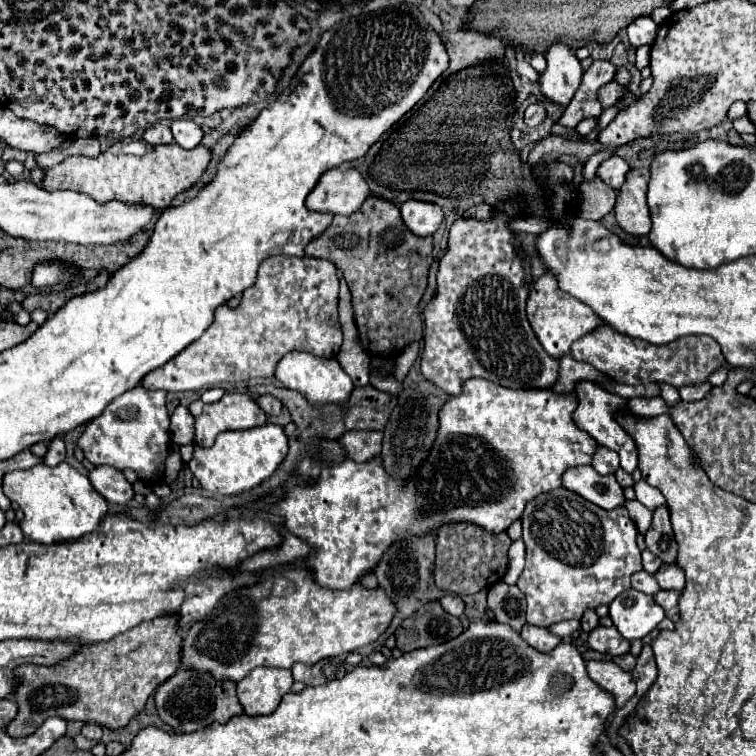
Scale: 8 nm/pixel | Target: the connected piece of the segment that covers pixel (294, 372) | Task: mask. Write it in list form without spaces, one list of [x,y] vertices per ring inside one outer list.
[[[290,352],[286,354],[278,368],[276,368],[276,378],[292,390],[298,390],[312,406],[322,406],[322,404],[344,404],[348,402],[354,384],[352,378],[344,372],[344,368],[338,364],[336,358],[318,358],[314,354],[306,352]]]

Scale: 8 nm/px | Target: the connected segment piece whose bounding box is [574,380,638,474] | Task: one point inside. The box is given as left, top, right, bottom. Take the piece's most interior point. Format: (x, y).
(597, 413)

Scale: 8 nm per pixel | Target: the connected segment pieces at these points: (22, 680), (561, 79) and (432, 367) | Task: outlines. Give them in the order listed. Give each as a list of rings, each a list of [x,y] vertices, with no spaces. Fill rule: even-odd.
[[[160,616],[150,622],[142,622],[128,632],[116,634],[114,638],[106,642],[98,642],[94,646],[78,648],[76,654],[72,654],[68,660],[58,662],[54,666],[36,666],[36,664],[22,664],[16,670],[18,688],[14,690],[14,702],[18,704],[16,718],[6,726],[6,734],[20,738],[32,734],[46,718],[60,716],[66,722],[78,720],[78,722],[94,722],[108,728],[122,728],[128,724],[132,716],[136,716],[148,696],[166,682],[178,668],[178,656],[180,656],[180,644],[182,638],[178,634],[178,618]]]
[[[554,44],[546,52],[548,68],[540,74],[540,88],[546,98],[560,106],[568,106],[582,78],[580,60],[564,44]]]
[[[510,198],[510,200],[506,200],[506,202],[502,202],[502,204],[498,204],[494,208],[494,218],[492,220],[478,222],[478,220],[470,220],[470,218],[460,218],[450,228],[448,250],[446,250],[444,258],[440,260],[440,268],[438,268],[438,292],[424,308],[424,326],[426,328],[424,328],[424,352],[422,352],[422,374],[432,384],[440,386],[450,396],[460,394],[462,384],[468,378],[486,378],[490,382],[496,382],[496,384],[502,384],[502,386],[514,388],[514,390],[516,388],[550,388],[550,386],[554,386],[554,382],[558,378],[558,360],[550,358],[546,354],[546,350],[540,346],[540,342],[534,336],[534,332],[532,332],[532,328],[528,324],[528,318],[526,318],[526,298],[528,298],[528,286],[530,286],[530,270],[528,270],[526,262],[516,254],[516,250],[514,250],[516,248],[514,246],[514,232],[508,228],[508,222],[514,216],[520,216],[520,212],[522,212],[522,202],[516,200],[516,198]]]

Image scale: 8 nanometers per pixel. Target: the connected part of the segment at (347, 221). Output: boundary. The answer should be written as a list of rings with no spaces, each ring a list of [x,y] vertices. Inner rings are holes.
[[[370,196],[362,204],[362,208],[356,210],[354,214],[334,216],[326,232],[306,246],[306,256],[330,260],[342,270],[344,280],[348,282],[348,288],[352,292],[352,306],[354,306],[354,320],[358,326],[358,338],[360,338],[364,352],[370,358],[394,360],[402,352],[402,348],[422,338],[422,318],[418,312],[418,302],[426,290],[428,270],[430,270],[430,264],[434,262],[432,238],[414,236],[404,226],[396,204]]]

